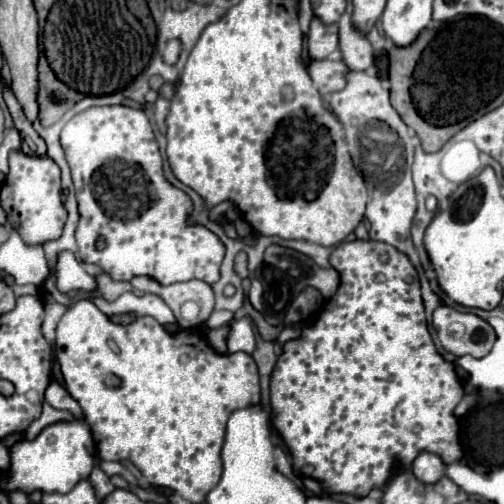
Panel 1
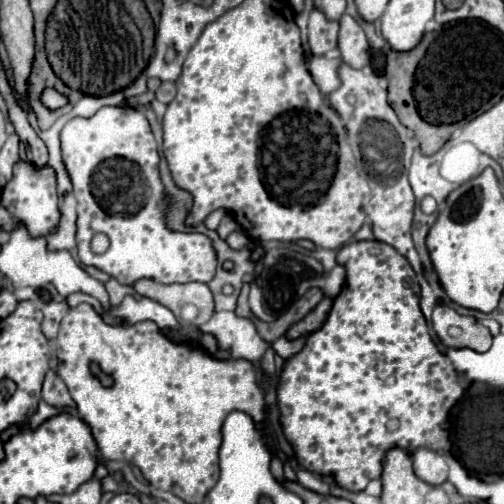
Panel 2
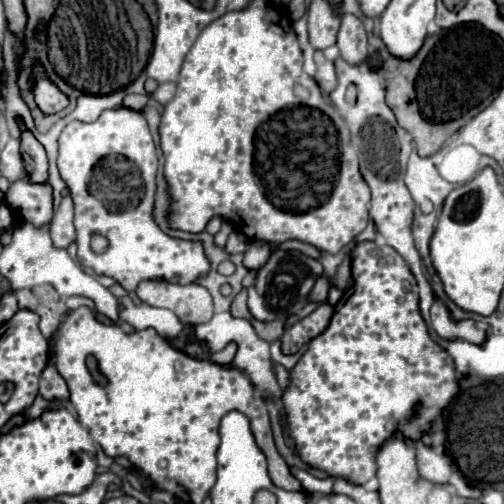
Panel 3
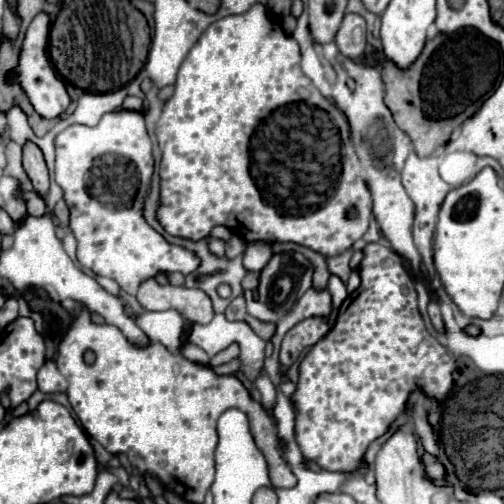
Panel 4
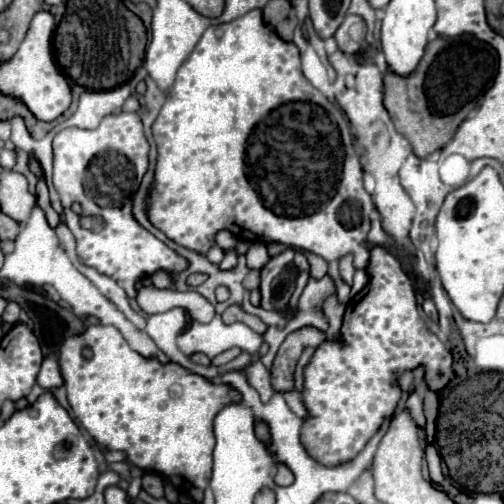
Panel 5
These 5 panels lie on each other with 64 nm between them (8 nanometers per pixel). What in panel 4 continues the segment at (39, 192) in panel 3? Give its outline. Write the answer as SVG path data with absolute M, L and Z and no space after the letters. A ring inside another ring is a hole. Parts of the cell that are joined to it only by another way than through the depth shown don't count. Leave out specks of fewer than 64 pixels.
M22 190L22 196L20 196L24 202L26 202L26 212L30 216L46 216L48 214L48 206L44 202L44 198L38 194L38 192L28 192L28 190Z

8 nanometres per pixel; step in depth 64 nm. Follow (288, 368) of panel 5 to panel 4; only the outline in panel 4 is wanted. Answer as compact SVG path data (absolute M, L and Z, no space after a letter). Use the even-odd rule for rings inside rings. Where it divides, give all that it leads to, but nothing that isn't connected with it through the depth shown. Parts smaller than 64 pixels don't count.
M322 316L306 318L306 320L298 322L292 330L288 330L288 334L286 334L286 338L282 340L282 346L280 346L282 372L286 372L286 368L298 358L298 354L306 346L314 346L320 338L324 338L328 330L330 330L330 324Z

